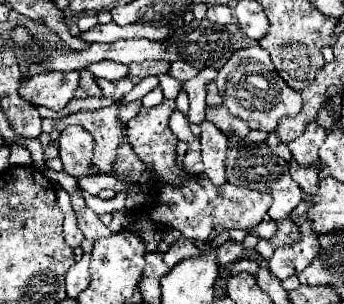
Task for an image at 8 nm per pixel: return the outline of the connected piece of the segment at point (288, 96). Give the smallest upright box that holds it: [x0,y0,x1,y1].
[216,44,302,132]

